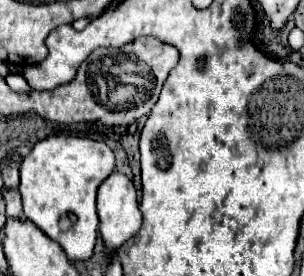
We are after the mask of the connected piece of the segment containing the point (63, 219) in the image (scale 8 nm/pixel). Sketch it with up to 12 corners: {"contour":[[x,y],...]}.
{"contour":[[59,133],[20,164],[28,220],[90,260],[104,141]]}

